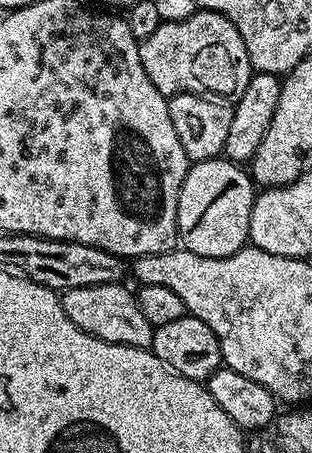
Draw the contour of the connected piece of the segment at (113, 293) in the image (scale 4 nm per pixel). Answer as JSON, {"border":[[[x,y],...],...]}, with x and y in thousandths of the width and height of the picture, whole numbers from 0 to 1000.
{"border":[[[391,623],[349,629],[285,629],[260,638],[221,638],[199,645],[202,689],[247,726],[311,744],[324,753],[349,753],[404,766],[481,768],[490,726],[478,709],[452,693],[433,662],[436,645],[394,634]]]}

